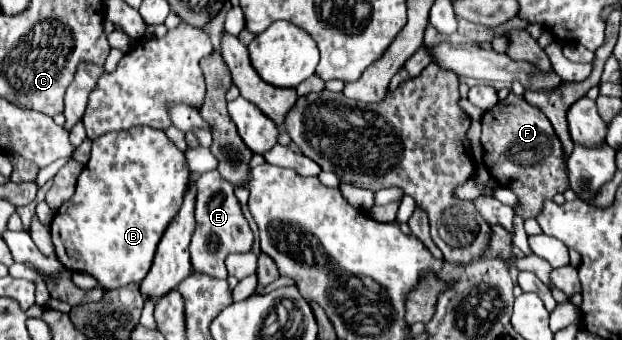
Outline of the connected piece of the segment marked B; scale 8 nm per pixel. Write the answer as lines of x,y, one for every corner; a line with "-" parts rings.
135,126
123,132
109,132
93,140
91,160
77,180
77,190
55,214
51,234
57,258
71,272
87,272
107,288
121,288
131,282
141,282
153,262
157,242
161,240
167,224
181,208
183,194
189,182
189,168
183,152
165,136
163,130
151,126

